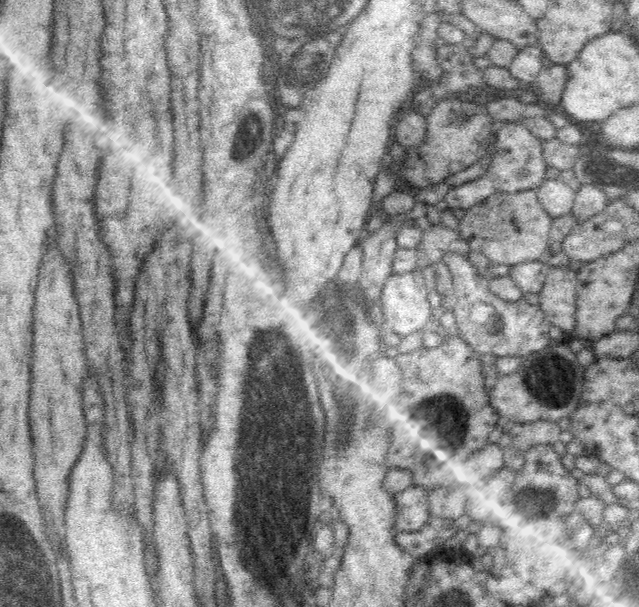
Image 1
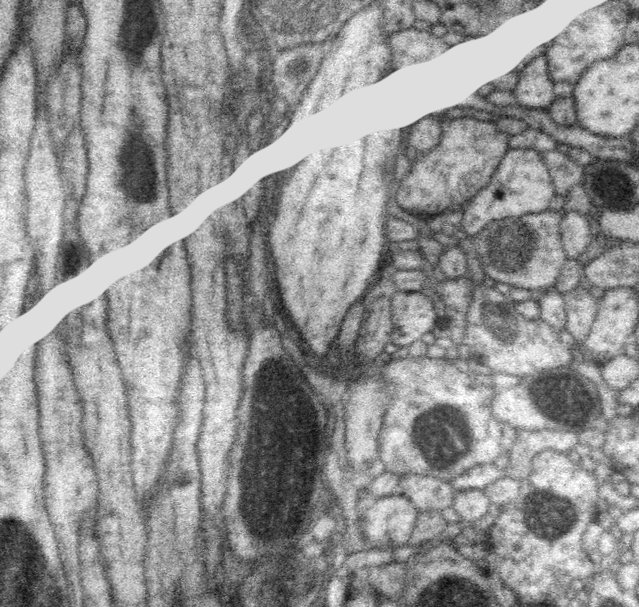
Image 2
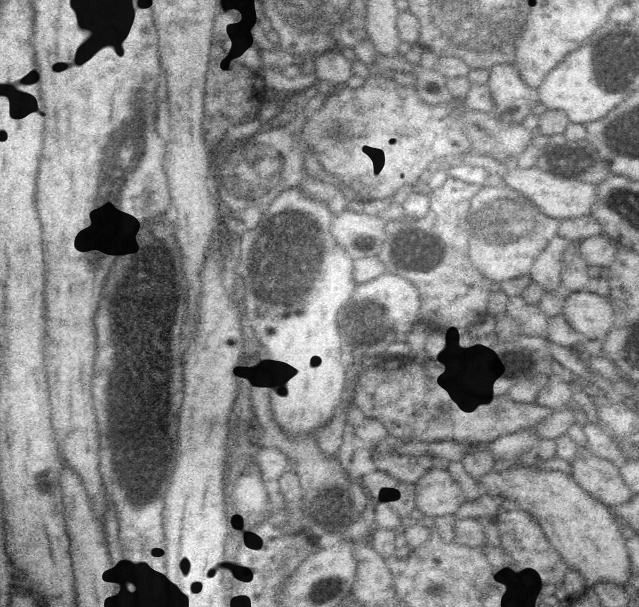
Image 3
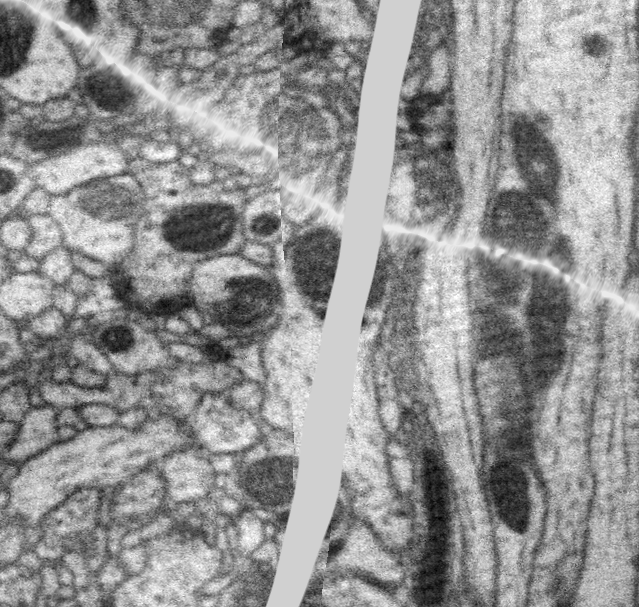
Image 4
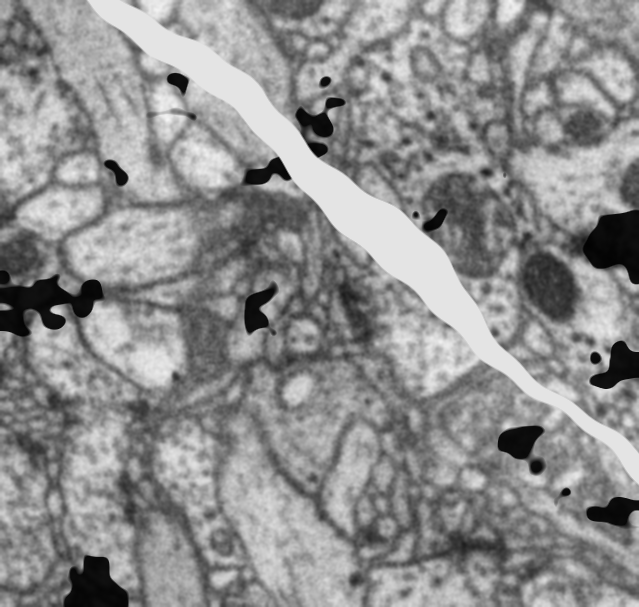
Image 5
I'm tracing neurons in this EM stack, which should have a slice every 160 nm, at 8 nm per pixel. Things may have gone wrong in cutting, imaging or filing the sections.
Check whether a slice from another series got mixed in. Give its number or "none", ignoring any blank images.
5

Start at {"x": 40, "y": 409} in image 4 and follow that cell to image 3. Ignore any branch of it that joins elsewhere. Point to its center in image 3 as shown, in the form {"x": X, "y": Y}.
{"x": 603, "y": 480}

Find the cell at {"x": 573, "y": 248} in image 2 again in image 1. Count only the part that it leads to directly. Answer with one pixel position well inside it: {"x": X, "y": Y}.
{"x": 556, "y": 197}

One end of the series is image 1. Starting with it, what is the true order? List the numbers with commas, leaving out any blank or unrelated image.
1, 2, 3, 4

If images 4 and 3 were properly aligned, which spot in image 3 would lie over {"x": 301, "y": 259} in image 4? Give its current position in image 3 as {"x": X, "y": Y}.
{"x": 309, "y": 255}

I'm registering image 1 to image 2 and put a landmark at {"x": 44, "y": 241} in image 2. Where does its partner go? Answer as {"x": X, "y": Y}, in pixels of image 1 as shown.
{"x": 55, "y": 255}

